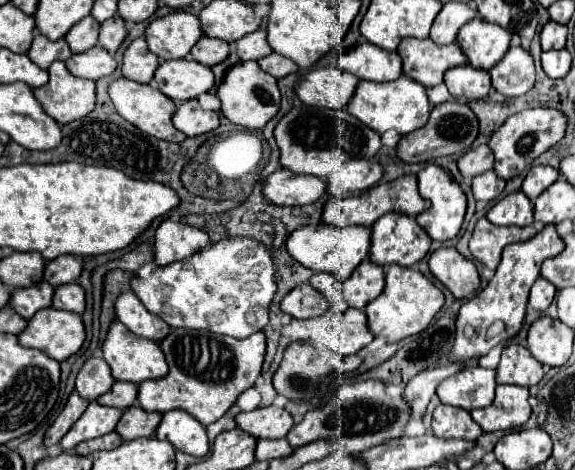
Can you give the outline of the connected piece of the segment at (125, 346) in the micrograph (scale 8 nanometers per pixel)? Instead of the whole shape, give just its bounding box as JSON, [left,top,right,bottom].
[102,319,168,385]

